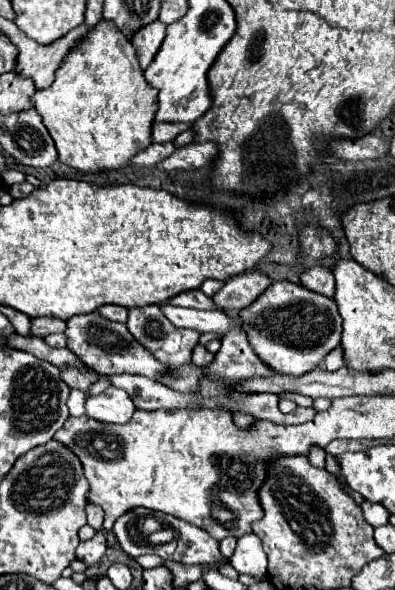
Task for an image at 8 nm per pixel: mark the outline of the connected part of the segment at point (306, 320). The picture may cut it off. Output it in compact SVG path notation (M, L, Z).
M275 281L255 303L239 311L239 315L253 351L263 363L283 375L313 371L341 343L341 315L335 301L289 281Z

